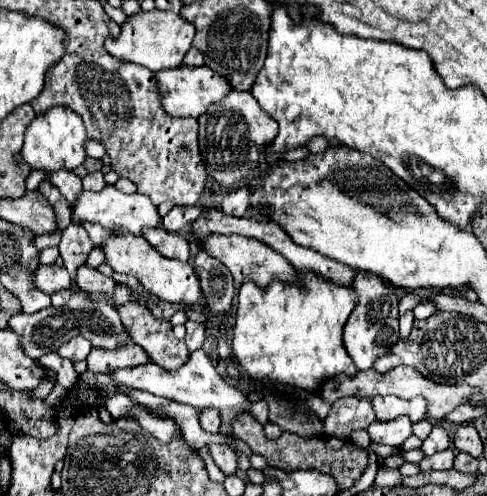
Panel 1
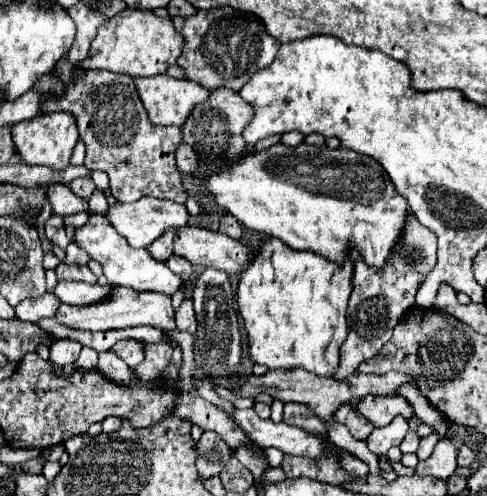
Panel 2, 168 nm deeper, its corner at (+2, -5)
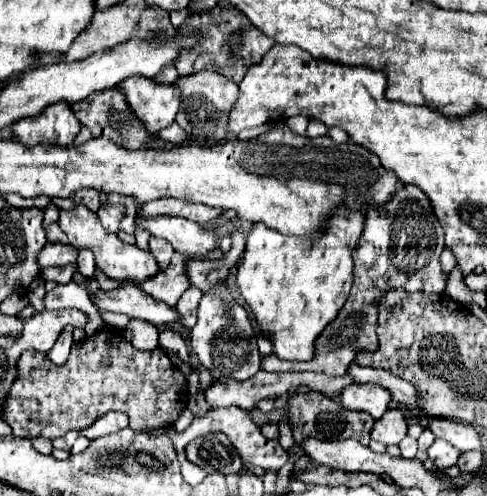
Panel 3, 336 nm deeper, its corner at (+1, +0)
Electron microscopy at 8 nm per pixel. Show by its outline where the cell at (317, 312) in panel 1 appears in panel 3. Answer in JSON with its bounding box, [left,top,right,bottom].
[238,206,364,360]

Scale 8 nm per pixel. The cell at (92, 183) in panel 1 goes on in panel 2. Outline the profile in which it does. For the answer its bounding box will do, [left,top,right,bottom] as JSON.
[89,189,107,215]

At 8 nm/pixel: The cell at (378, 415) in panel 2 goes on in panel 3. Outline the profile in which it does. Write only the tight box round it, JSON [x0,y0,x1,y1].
[340,384,392,418]

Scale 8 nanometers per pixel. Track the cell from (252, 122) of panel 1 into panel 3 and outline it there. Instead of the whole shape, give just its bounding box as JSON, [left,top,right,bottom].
[174,72,238,146]

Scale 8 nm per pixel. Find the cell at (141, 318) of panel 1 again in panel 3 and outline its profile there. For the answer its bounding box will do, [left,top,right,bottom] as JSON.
[2,328,188,438]

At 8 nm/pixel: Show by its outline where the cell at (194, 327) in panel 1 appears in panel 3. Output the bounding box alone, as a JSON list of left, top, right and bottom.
[176,286,204,328]

